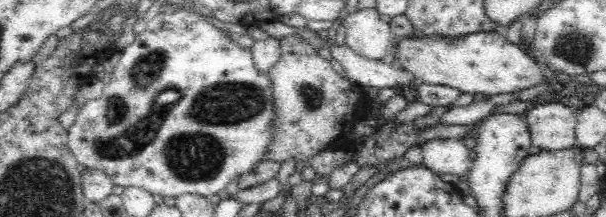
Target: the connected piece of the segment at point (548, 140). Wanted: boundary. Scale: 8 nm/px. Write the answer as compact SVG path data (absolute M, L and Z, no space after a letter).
M561 102L537 104L525 113L533 146L545 151L571 150L577 146L577 111Z

